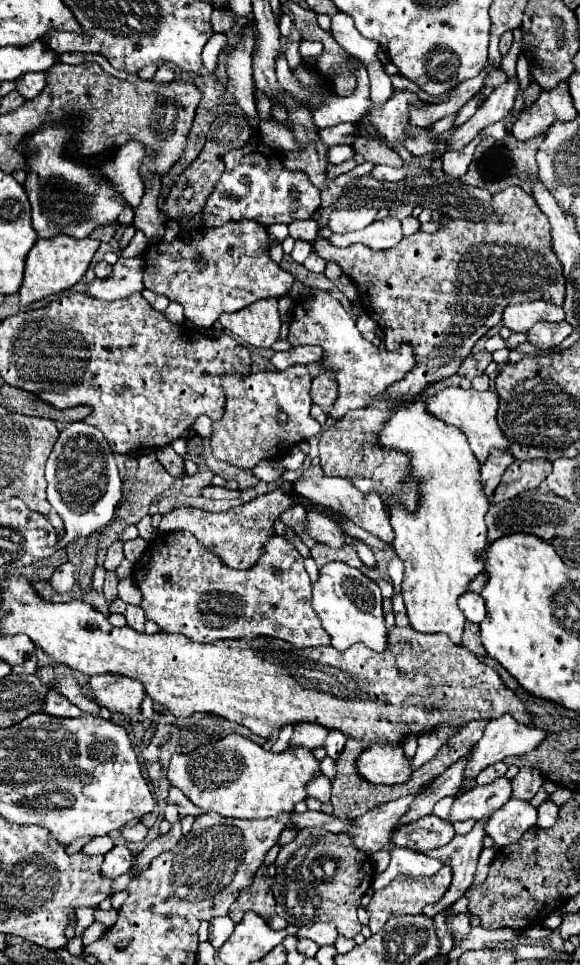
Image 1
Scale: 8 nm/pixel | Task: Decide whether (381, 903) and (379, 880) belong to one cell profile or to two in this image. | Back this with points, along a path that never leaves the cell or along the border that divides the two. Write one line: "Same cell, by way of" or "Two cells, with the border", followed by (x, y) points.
Two cells, with the border (376, 890), (387, 887), (394, 879), (399, 878), (400, 875), (410, 877), (435, 875), (443, 865)

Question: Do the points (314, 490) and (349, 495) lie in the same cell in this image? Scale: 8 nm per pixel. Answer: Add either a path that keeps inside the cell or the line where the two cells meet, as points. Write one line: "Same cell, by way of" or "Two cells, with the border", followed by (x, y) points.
Same cell, by way of (331, 492)

